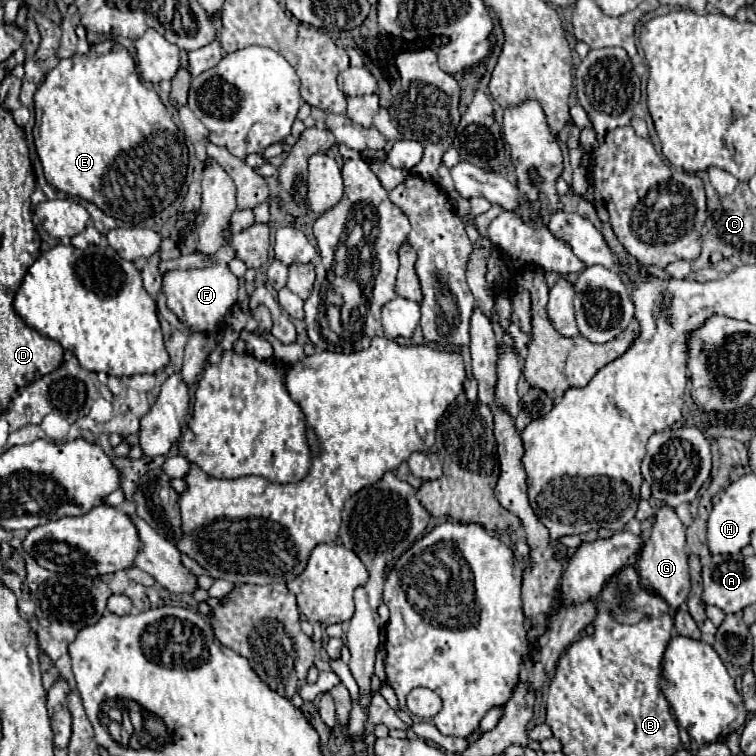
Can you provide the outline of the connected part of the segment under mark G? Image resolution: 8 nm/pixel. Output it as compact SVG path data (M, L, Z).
M661 507L655 515L653 533L647 539L641 559L637 563L637 573L641 577L641 583L647 591L663 597L663 601L669 605L669 609L675 613L679 605L687 601L689 595L689 565L687 565L687 547L685 547L685 527L675 515L671 507Z

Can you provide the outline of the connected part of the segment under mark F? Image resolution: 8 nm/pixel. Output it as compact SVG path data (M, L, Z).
M231 241L223 243L221 249L211 255L211 265L203 269L179 269L179 271L169 271L163 277L163 293L167 299L167 307L179 317L179 321L193 331L203 331L203 333L217 333L223 325L225 313L233 307L237 301L237 289L239 289L239 279L231 273L229 261L235 257L235 249L231 247Z

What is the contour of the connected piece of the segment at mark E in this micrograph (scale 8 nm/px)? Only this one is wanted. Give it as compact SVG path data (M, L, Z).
M105 39L105 41L99 41L91 47L91 51L87 55L73 55L73 57L67 57L67 59L61 59L59 65L55 69L51 69L45 77L45 81L41 83L41 87L35 91L35 127L33 127L33 137L35 137L35 147L37 147L37 154L41 163L43 163L43 171L45 171L45 179L59 191L67 193L67 195L73 195L73 197L81 197L81 199L87 199L91 203L95 203L105 215L111 215L115 219L121 219L129 225L137 225L141 223L143 219L147 217L153 217L155 213L163 211L165 207L169 207L175 197L179 195L181 191L181 185L185 181L185 173L187 173L187 147L183 145L181 141L181 135L179 135L179 129L177 125L173 123L173 117L171 113L165 109L165 105L161 103L159 95L145 87L137 75L137 69L135 69L135 61L131 57L131 53L111 41L111 39Z

